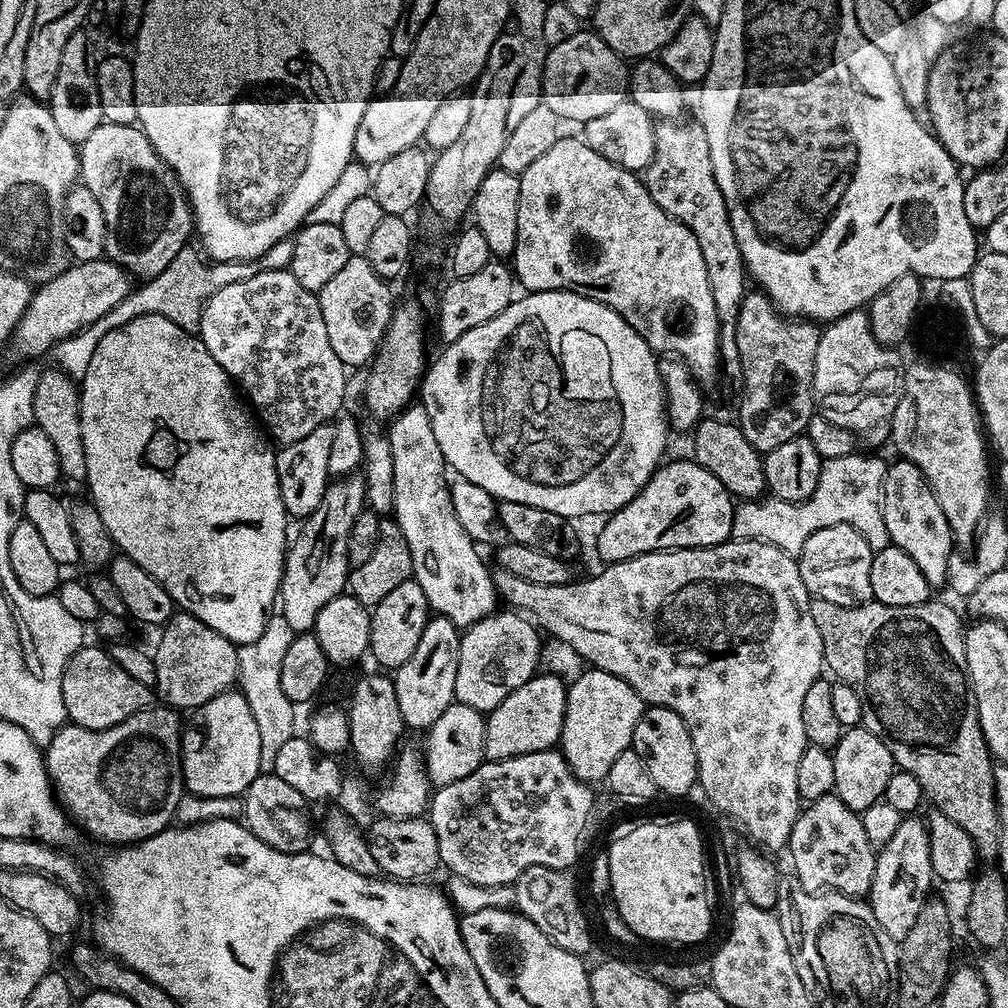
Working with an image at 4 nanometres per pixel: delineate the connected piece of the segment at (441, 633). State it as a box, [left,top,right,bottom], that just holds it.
[394,615,461,730]

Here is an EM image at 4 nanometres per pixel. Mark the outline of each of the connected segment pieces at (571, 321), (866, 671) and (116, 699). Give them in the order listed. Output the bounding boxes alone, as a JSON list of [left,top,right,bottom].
[[418,292,670,518],[810,598,1000,861],[62,648,154,730]]

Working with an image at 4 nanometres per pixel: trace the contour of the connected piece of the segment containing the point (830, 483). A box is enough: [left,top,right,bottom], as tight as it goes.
[731,454,889,558]

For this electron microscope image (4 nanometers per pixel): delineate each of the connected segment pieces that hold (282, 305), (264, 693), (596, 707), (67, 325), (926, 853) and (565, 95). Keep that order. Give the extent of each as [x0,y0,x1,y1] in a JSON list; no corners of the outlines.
[[198,270,349,445],[236,614,297,773],[558,667,646,781],[15,258,133,352],[866,814,934,942],[542,30,629,126]]

